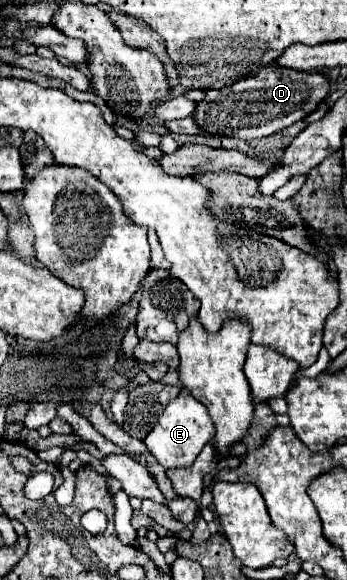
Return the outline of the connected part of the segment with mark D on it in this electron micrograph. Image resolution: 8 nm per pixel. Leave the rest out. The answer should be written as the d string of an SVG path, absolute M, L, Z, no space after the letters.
M262 67L256 75L240 79L238 83L224 89L206 91L206 99L198 103L194 121L202 127L204 133L220 135L220 137L238 137L238 139L260 139L274 135L292 123L310 115L330 93L330 77L322 71L294 71L286 67Z

